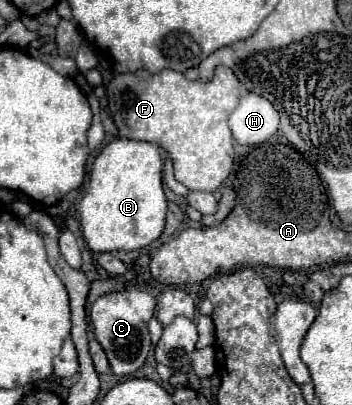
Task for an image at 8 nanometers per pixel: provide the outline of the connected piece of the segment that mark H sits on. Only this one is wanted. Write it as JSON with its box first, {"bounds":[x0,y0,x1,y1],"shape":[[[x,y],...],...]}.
{"bounds":[228,92,280,146],"shape":[[[248,92],[230,114],[228,126],[238,144],[254,146],[270,140],[278,130],[278,122],[280,116],[276,108],[264,96]]]}

